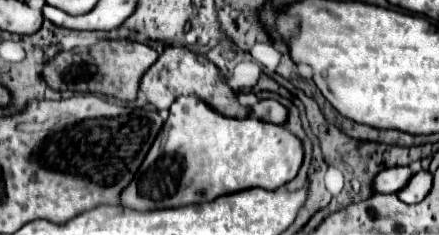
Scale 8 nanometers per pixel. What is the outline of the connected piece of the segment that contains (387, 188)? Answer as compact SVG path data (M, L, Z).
M394 167L394 169L380 171L374 177L372 191L374 193L398 193L412 175L414 175L414 171L410 167Z

